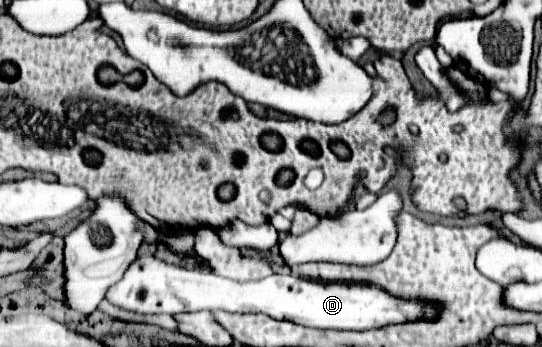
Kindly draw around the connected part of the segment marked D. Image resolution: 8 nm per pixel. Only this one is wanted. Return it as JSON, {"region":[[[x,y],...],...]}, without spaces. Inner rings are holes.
{"region":[[[154,255],[136,257],[124,277],[108,287],[106,297],[112,305],[124,311],[136,313],[190,313],[190,311],[228,311],[228,313],[264,313],[274,319],[292,321],[304,327],[318,329],[348,329],[368,331],[380,329],[392,323],[404,321],[436,321],[440,305],[436,301],[402,299],[394,295],[382,295],[384,289],[356,287],[356,283],[316,283],[292,275],[270,275],[260,281],[238,283],[212,275],[210,271],[186,269],[166,263]],[[388,309],[396,309],[396,317],[390,317]]]}

